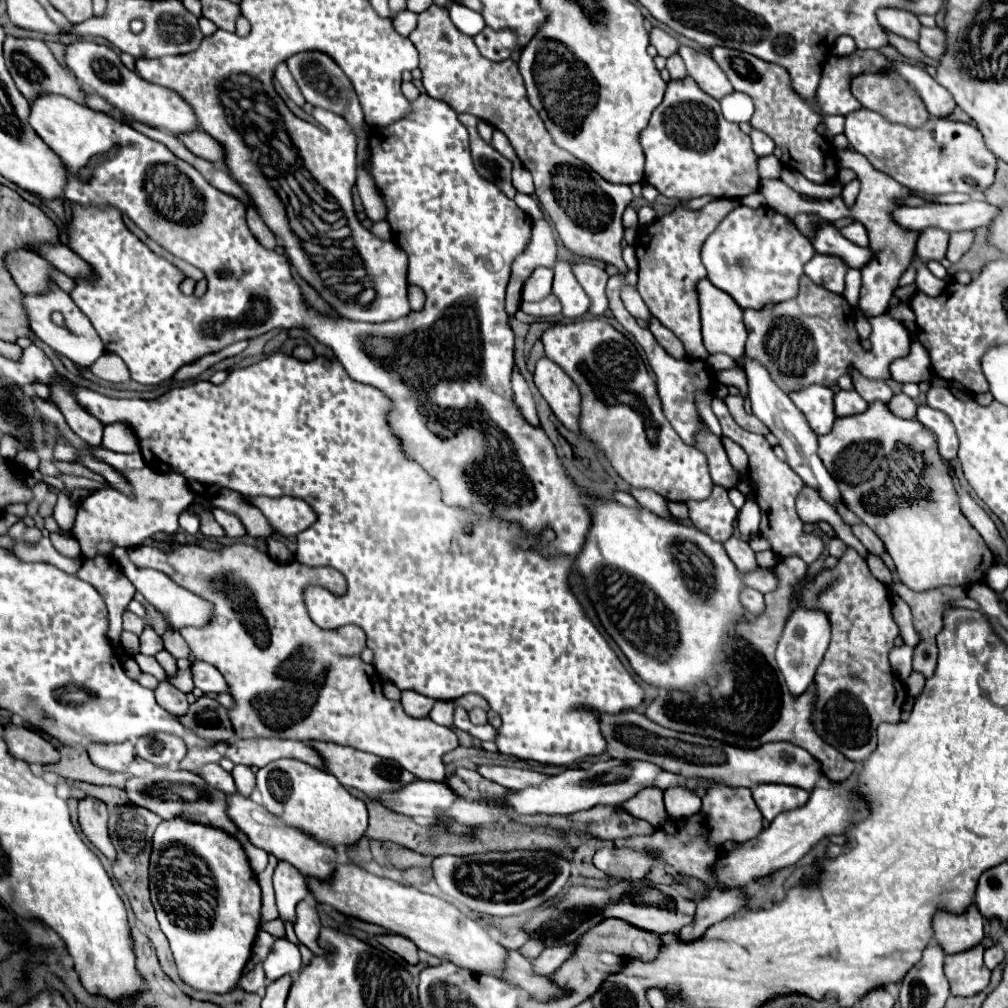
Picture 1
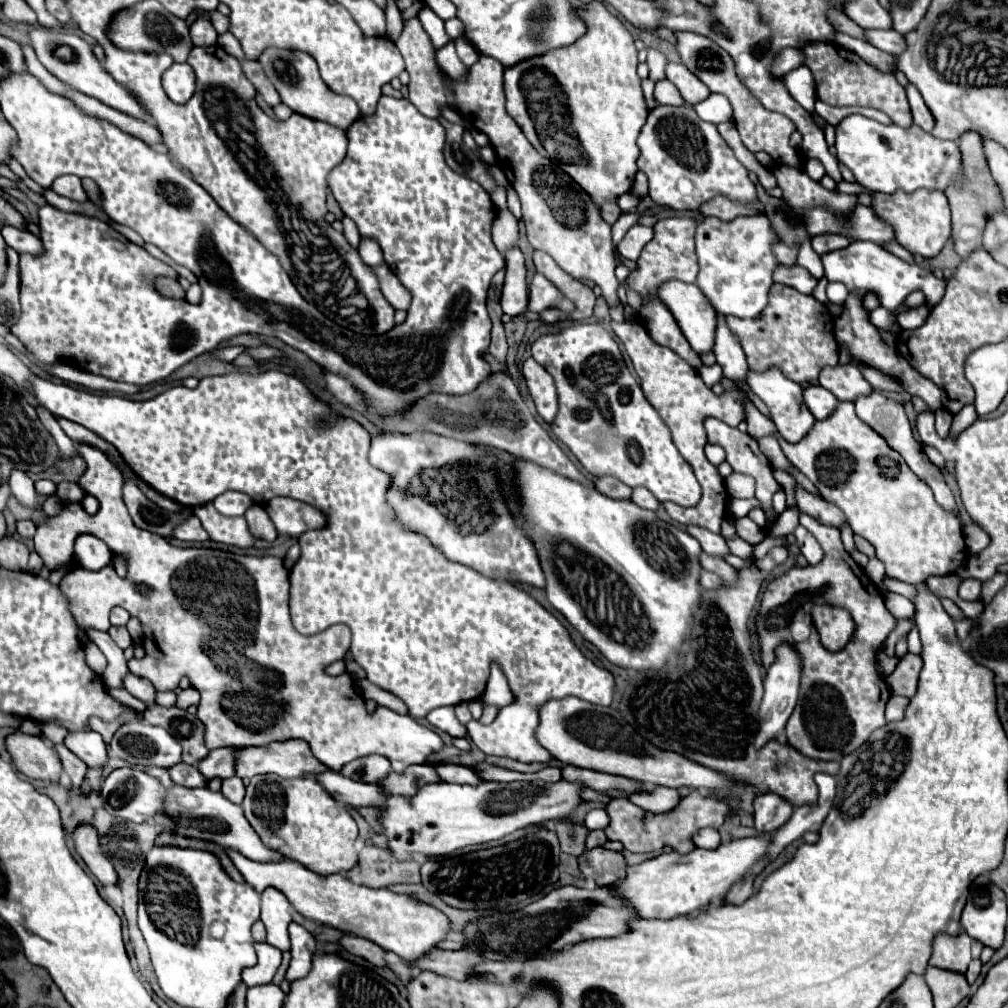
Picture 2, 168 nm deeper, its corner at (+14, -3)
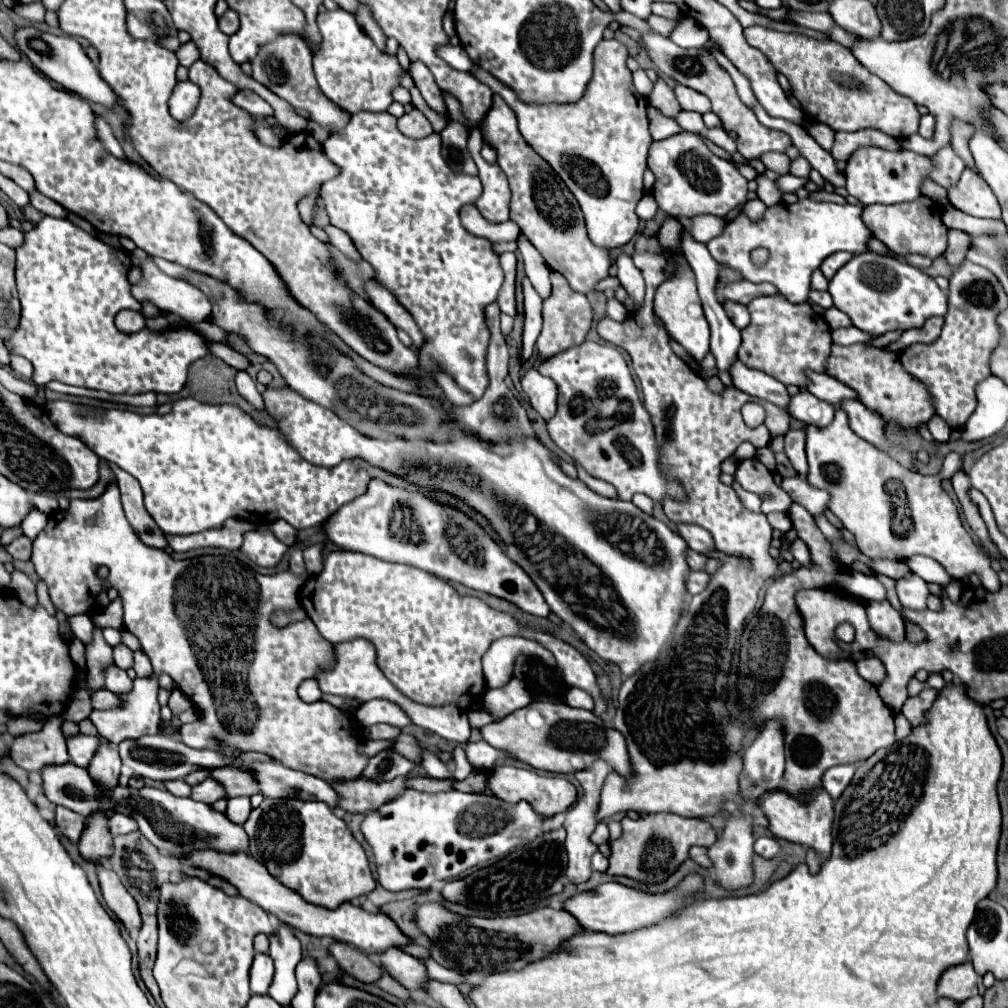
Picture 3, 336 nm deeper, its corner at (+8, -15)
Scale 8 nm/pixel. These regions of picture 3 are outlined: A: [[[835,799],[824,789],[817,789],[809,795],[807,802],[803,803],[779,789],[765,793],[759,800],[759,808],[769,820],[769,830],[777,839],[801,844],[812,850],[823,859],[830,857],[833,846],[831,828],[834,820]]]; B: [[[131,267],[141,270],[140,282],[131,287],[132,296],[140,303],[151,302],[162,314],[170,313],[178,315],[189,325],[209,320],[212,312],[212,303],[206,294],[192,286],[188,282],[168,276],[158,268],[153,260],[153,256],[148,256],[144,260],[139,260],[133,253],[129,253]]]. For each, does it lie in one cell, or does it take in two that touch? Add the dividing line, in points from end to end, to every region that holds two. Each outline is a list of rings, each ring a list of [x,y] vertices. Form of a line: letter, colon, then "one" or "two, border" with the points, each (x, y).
A: one
B: one

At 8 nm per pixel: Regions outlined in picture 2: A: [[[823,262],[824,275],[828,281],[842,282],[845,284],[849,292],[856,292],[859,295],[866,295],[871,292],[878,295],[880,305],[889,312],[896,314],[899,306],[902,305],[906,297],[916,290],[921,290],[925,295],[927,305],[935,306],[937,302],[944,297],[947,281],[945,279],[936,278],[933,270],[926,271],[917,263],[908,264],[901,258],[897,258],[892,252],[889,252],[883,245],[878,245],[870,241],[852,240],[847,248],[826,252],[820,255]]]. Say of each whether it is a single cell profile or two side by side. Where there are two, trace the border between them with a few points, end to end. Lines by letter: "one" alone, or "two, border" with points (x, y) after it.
A: one

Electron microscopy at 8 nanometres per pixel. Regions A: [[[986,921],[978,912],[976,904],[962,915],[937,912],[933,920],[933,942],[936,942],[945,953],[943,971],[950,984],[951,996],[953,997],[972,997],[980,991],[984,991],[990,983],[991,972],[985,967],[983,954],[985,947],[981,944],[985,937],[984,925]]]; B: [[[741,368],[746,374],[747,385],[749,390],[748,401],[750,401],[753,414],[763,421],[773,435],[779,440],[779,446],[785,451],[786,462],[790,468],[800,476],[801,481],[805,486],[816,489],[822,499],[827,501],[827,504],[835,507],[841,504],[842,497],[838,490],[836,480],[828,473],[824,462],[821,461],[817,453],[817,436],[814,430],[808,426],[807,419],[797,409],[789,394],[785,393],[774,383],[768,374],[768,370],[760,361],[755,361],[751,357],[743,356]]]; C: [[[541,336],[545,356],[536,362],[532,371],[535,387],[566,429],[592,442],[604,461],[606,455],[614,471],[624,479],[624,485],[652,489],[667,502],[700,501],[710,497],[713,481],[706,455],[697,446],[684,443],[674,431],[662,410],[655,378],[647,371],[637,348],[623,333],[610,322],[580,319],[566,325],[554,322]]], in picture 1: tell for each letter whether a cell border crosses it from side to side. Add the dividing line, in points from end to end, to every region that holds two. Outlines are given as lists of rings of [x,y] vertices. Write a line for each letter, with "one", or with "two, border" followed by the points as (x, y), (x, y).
A: two, border (981, 944), (963, 950), (945, 956)
B: one
C: two, border (544, 356), (553, 360), (577, 386), (580, 396), (578, 432)

